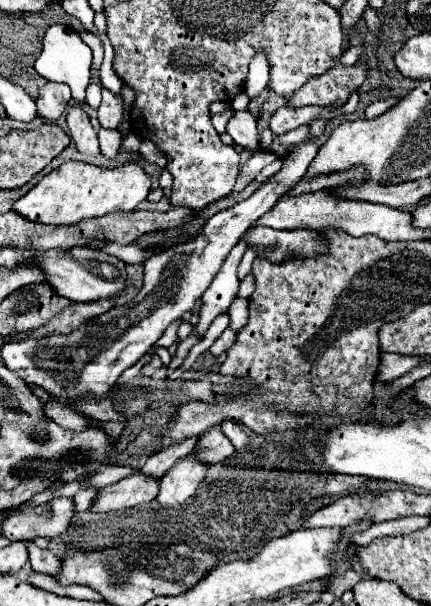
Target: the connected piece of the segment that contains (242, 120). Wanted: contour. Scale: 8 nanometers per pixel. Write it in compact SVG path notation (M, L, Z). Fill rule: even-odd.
M235 112L227 122L227 134L233 138L237 146L243 146L251 152L259 148L259 132L257 132L257 118L249 112Z

